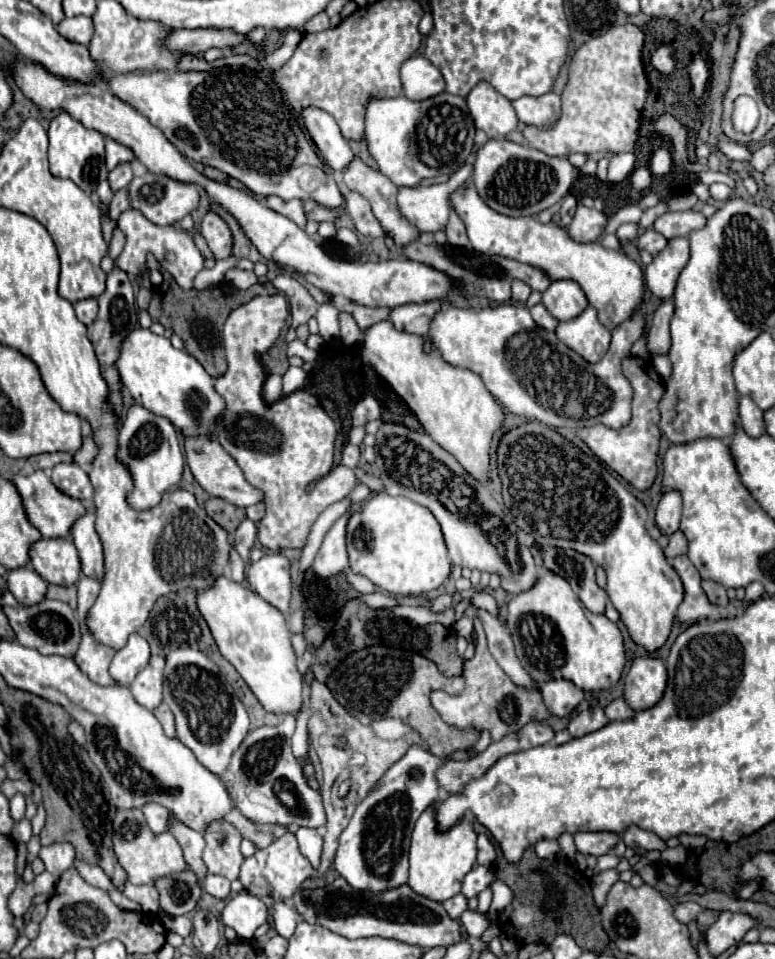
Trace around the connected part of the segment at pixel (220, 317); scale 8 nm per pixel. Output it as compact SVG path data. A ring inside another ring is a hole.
M159 285L153 289L153 299L149 305L149 315L157 323L167 323L175 329L175 333L185 341L187 351L205 367L205 371L211 377L219 377L217 365L215 365L215 349L221 347L221 331L227 315L239 307L243 301L253 299L255 295L267 295L271 293L271 285L255 285L249 291L235 291L233 287L209 287L203 291L191 289L183 291L179 285Z

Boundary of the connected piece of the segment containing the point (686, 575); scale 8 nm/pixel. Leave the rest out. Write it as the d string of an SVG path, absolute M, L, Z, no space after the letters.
M687 555L675 557L673 559L673 569L677 571L677 575L683 581L685 587L685 597L683 603L677 609L677 621L681 623L695 623L701 619L709 619L709 621L717 621L717 619L733 618L737 615L736 607L730 603L726 608L719 605L713 605L705 591L701 589L701 577L695 571L693 563L689 561Z

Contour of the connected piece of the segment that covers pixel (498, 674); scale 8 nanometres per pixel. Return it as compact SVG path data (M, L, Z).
M475 617L475 657L465 663L463 677L465 677L465 689L459 695L447 695L441 691L431 693L431 703L441 715L445 723L451 723L455 727L479 727L481 731L487 729L491 733L491 741L503 739L511 731L519 731L529 721L543 721L549 717L549 711L541 699L539 691L527 691L523 687L517 687L505 671L495 663L491 653L487 651L485 633L481 627L481 621Z

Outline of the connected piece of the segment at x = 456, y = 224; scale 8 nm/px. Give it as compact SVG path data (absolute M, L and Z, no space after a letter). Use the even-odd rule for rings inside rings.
M451 211L451 219L449 219L449 225L447 225L445 233L447 233L447 241L449 241L449 245L463 247L465 243L469 243L469 239L467 239L467 231L465 231L465 227L463 227L463 221L455 215L455 211Z

